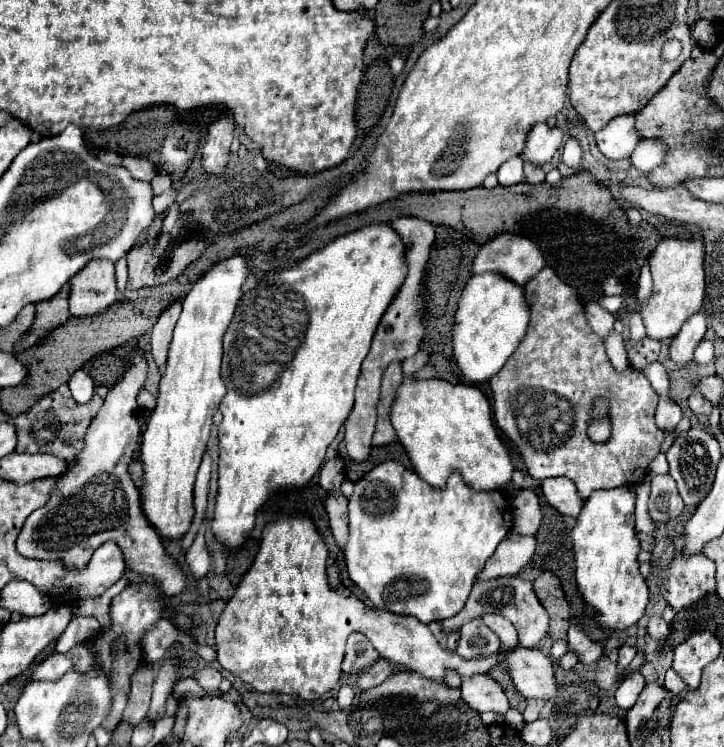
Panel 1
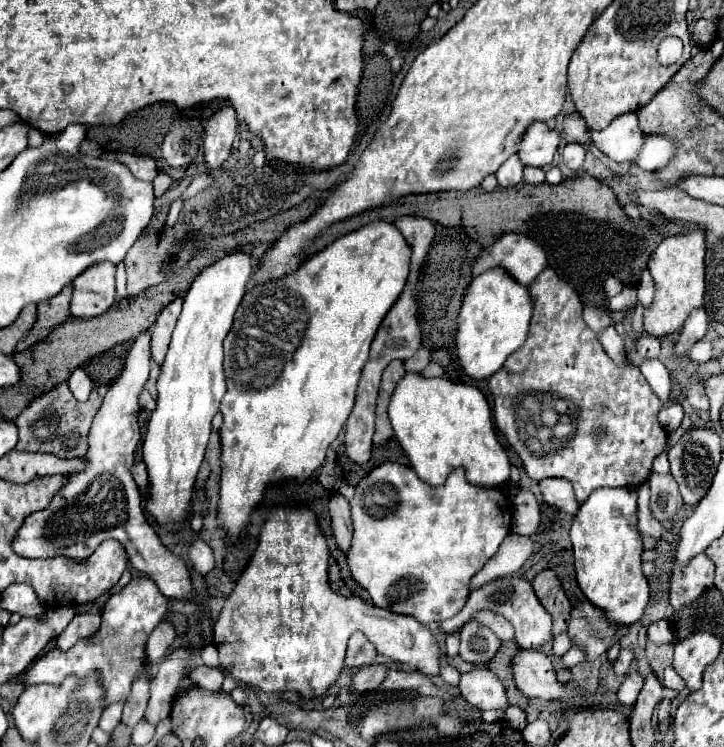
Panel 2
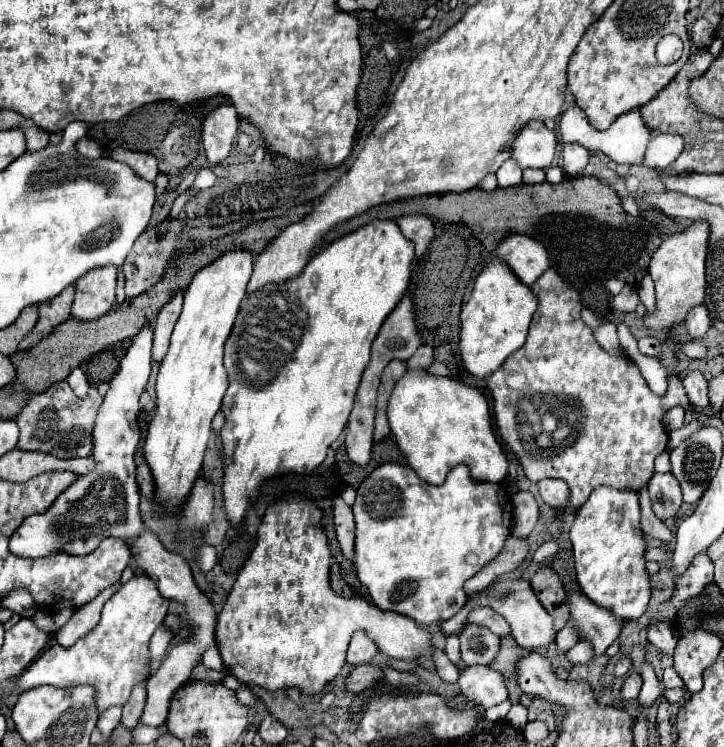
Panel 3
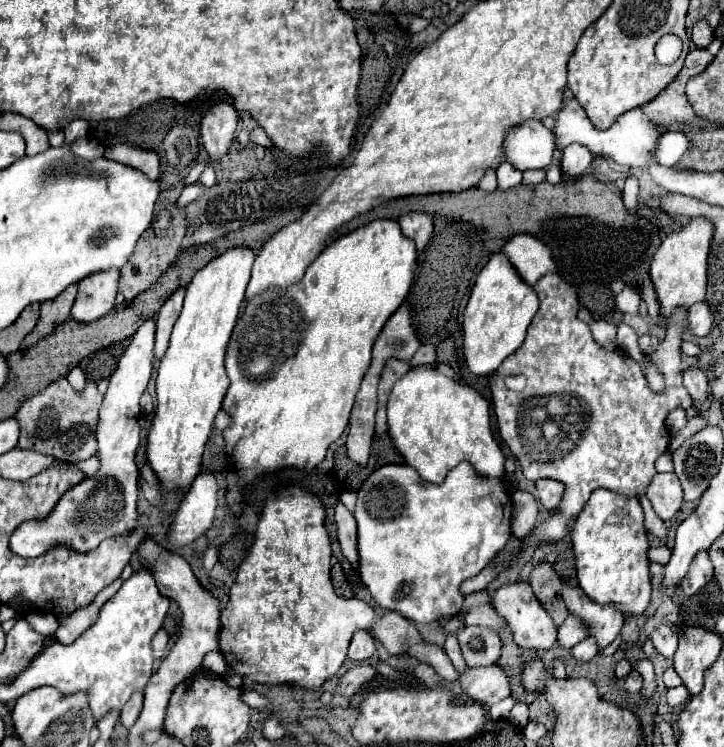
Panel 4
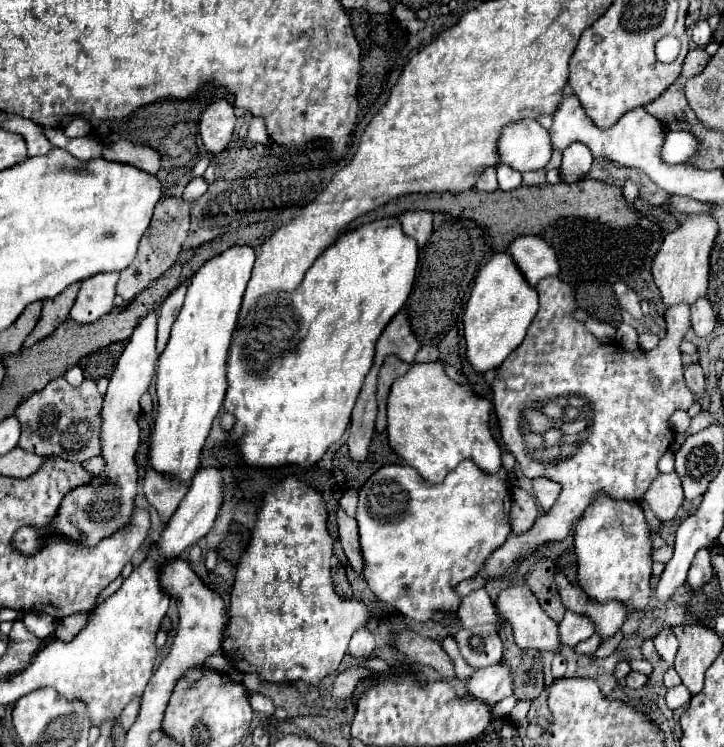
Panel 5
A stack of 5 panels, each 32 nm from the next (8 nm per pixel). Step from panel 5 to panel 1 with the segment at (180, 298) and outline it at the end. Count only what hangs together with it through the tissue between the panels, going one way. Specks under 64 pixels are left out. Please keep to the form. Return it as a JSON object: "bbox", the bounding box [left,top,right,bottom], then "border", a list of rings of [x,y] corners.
{"bbox":[150,302,182,368],"border":[[[174,302],[170,308],[166,308],[162,312],[162,316],[158,318],[158,322],[154,324],[154,328],[150,332],[150,336],[152,336],[152,358],[158,364],[158,368],[164,368],[164,364],[166,364],[168,348],[172,342],[172,330],[178,322],[180,310],[182,310],[182,304]]]}

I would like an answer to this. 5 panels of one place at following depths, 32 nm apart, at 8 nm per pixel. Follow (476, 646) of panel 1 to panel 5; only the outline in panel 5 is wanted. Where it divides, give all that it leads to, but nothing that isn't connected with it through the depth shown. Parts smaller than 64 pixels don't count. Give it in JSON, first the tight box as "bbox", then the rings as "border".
{"bbox":[454,624,502,668],"border":[[[492,624],[474,626],[474,628],[458,628],[454,634],[464,660],[472,668],[486,668],[500,664],[502,658],[502,642]]]}

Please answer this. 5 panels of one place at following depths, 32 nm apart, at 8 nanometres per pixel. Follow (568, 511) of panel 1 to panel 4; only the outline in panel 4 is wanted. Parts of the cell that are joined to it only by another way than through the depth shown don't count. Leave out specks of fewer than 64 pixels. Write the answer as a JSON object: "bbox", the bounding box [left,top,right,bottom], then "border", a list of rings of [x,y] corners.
{"bbox":[536,480,564,510],"border":[[[536,480],[536,490],[548,510],[554,510],[564,496],[564,484],[558,480]]]}

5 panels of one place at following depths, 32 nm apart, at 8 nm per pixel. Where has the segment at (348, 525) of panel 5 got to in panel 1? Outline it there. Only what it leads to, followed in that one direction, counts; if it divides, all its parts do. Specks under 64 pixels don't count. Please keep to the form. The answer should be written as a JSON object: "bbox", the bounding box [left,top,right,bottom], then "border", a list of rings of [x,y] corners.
{"bbox":[324,490,348,548],"border":[[[340,490],[330,492],[324,500],[324,508],[328,514],[330,530],[336,538],[336,544],[340,548],[344,548],[344,544],[348,540],[348,500],[346,500],[346,496]]]}

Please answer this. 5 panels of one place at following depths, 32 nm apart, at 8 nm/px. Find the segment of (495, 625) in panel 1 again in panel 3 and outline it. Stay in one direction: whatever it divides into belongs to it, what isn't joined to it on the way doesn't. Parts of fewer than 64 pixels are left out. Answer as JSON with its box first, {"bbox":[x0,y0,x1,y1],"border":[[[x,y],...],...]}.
{"bbox":[468,608,512,638],"border":[[[474,608],[468,622],[476,622],[480,626],[486,626],[490,628],[496,636],[504,638],[504,636],[510,636],[512,630],[510,630],[510,624],[500,616],[496,614],[492,608]]]}

